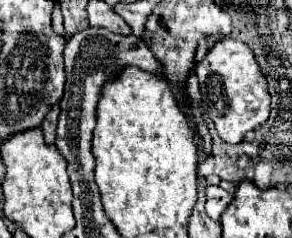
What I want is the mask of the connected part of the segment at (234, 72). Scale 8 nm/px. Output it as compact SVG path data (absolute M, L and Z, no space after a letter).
M220 39L194 67L200 83L200 111L212 119L218 135L226 143L240 143L250 129L262 125L270 115L270 93L266 79L254 59L252 49L238 39Z

